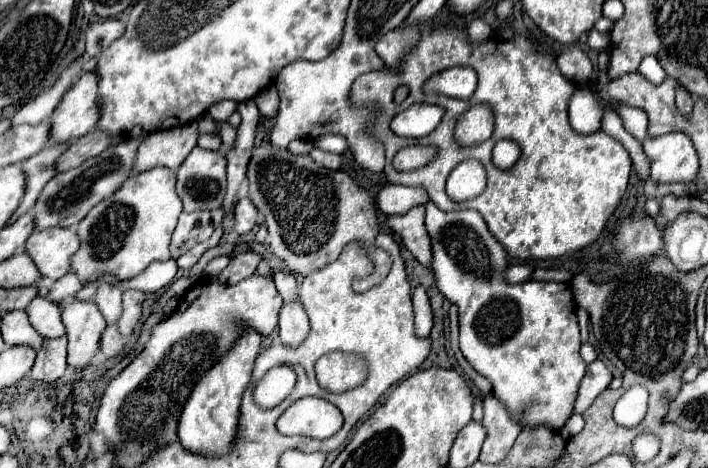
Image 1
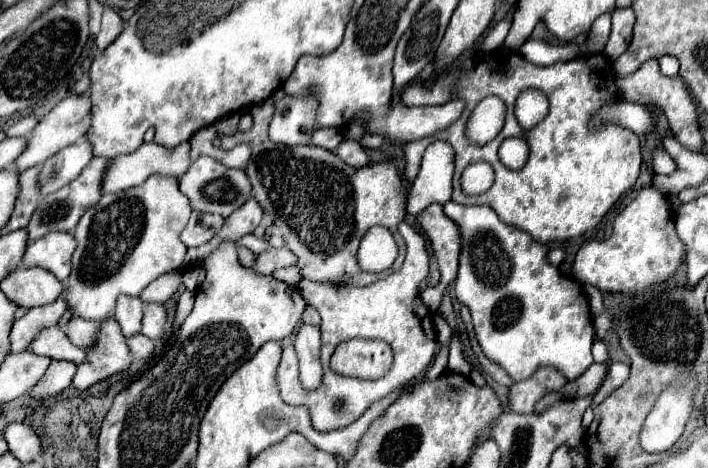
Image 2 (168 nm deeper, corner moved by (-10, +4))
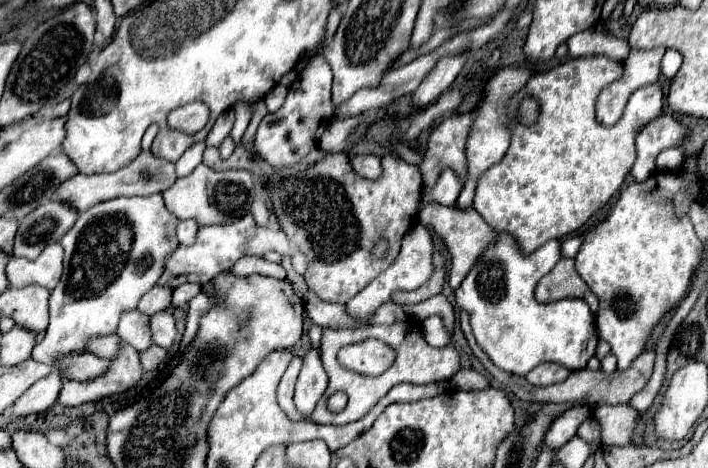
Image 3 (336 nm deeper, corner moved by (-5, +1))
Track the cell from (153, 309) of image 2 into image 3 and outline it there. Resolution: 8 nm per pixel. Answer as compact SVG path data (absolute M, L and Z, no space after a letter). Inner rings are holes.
M155 313L151 317L151 339L163 349L169 349L175 339L175 319L171 313Z

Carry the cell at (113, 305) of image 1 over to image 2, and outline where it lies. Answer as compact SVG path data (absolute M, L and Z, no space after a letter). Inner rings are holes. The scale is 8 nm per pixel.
M120 298L116 312L114 312L114 318L118 320L122 334L126 338L140 334L142 312L144 312L144 304L140 302L140 298Z

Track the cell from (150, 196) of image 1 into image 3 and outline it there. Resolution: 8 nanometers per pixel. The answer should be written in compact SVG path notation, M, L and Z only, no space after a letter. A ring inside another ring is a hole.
M161 193L147 197L117 197L83 211L75 225L61 239L61 245L65 249L63 277L49 297L51 321L45 339L35 345L31 357L35 361L53 365L53 361L65 353L85 353L85 341L89 337L115 333L121 313L137 307L139 299L159 281L167 257L171 257L171 253L179 247L179 241L175 237L177 225L179 217L167 211Z

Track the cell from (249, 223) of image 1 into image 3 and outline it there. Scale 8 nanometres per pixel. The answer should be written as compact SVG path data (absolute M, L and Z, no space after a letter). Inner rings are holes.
M251 213L243 215L239 221L233 221L231 225L211 225L211 227L201 227L197 233L197 241L191 247L179 245L179 249L167 259L165 271L157 285L167 285L167 287L179 287L183 283L197 283L205 285L211 281L221 271L227 271L235 265L237 259L243 255L257 255L261 257L267 251L279 251L279 253L291 253L291 243L282 231L271 231L267 227L257 227L255 219Z

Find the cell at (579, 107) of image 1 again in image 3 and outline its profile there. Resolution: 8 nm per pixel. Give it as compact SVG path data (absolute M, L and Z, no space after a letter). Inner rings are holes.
M661 115L655 121L643 125L635 137L637 161L631 169L635 181L645 181L655 173L655 159L667 147L677 147L687 135L687 129L669 115Z

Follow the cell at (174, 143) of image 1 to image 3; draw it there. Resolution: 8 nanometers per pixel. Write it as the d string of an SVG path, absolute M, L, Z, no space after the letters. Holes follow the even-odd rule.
M141 151L137 159L133 159L129 165L121 167L119 171L113 173L95 173L95 175L75 175L67 179L59 187L59 199L67 201L71 207L77 211L87 211L91 205L97 205L101 201L109 201L115 197L131 197L131 195L153 195L153 193L163 193L175 183L175 167L169 161L163 161L155 157L151 151Z

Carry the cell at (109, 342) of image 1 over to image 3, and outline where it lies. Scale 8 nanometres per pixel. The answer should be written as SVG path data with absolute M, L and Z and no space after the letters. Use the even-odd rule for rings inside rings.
M151 345L151 349L145 349L139 357L143 361L143 369L153 371L153 369L159 367L159 363L165 359L165 355L167 355L165 349L161 349L159 345Z

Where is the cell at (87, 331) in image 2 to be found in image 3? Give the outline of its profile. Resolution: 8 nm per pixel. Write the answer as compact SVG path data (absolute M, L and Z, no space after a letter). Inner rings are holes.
M115 333L103 337L91 337L91 341L87 341L87 353L93 353L103 359L113 359L117 349L119 349L119 337Z

